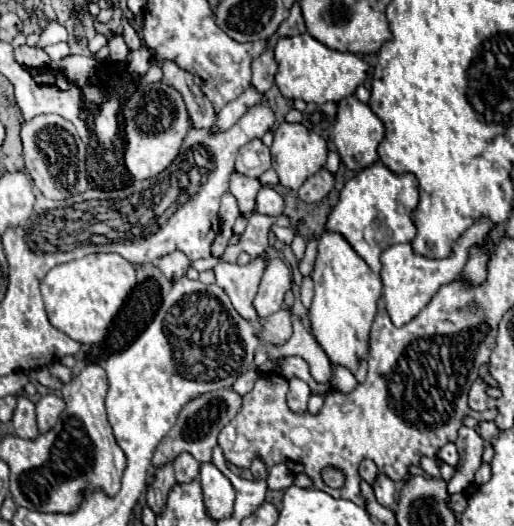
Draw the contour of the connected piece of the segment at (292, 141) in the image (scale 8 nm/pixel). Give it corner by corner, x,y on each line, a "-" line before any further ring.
281,123
275,129
275,141
271,145
271,157
273,157
273,169
279,175
279,183
283,187
299,189
309,177
313,177
319,169
325,167
327,161
327,143
317,133
309,131
301,123

